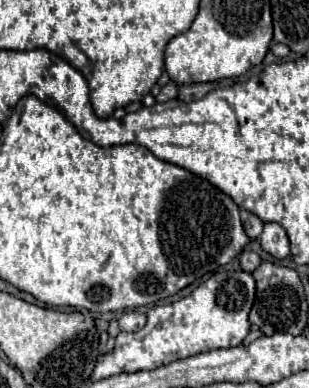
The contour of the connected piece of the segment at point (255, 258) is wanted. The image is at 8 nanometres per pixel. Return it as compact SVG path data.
M242 252L240 254L240 266L244 272L254 272L260 266L260 256L256 252Z

